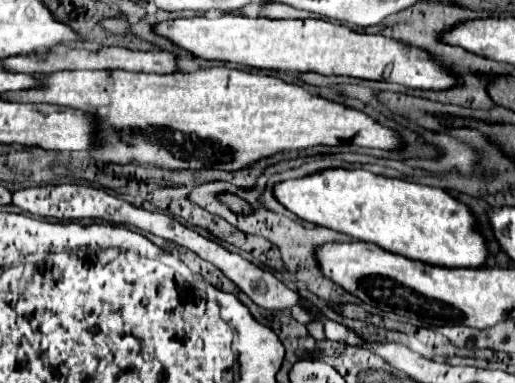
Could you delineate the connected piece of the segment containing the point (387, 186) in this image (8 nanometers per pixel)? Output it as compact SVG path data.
M335 168L281 182L273 192L301 220L347 234L353 240L377 244L393 254L443 268L489 266L489 248L485 236L477 230L475 214L441 188L377 176L367 170Z

